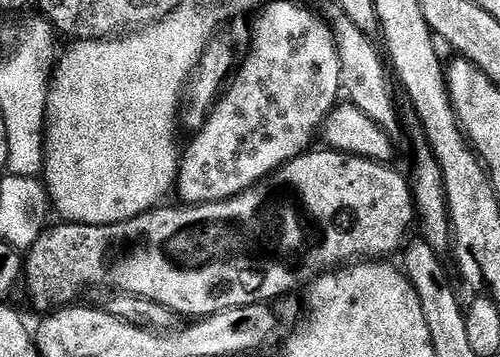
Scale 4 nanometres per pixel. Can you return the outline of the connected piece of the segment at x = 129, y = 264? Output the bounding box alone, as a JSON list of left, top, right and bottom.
[24,151,416,319]

